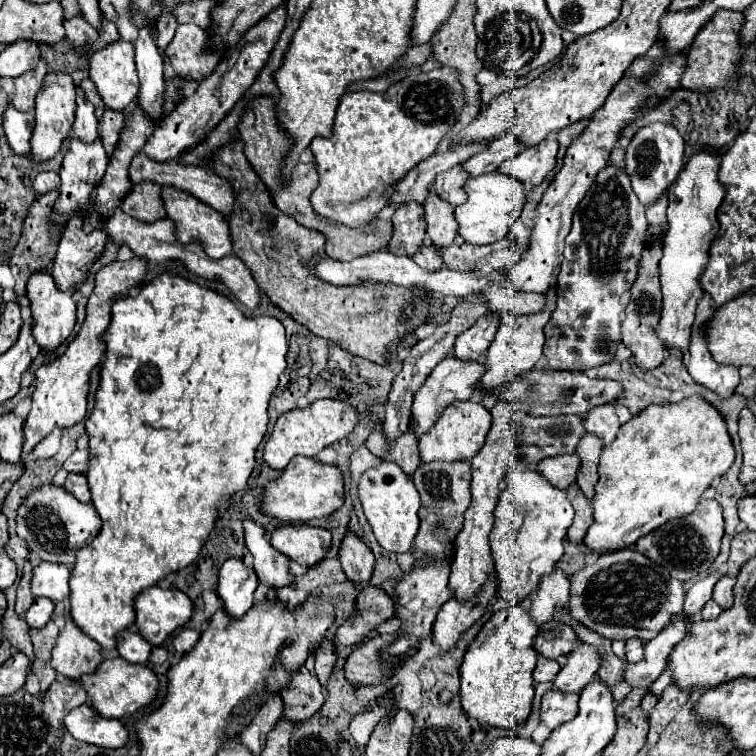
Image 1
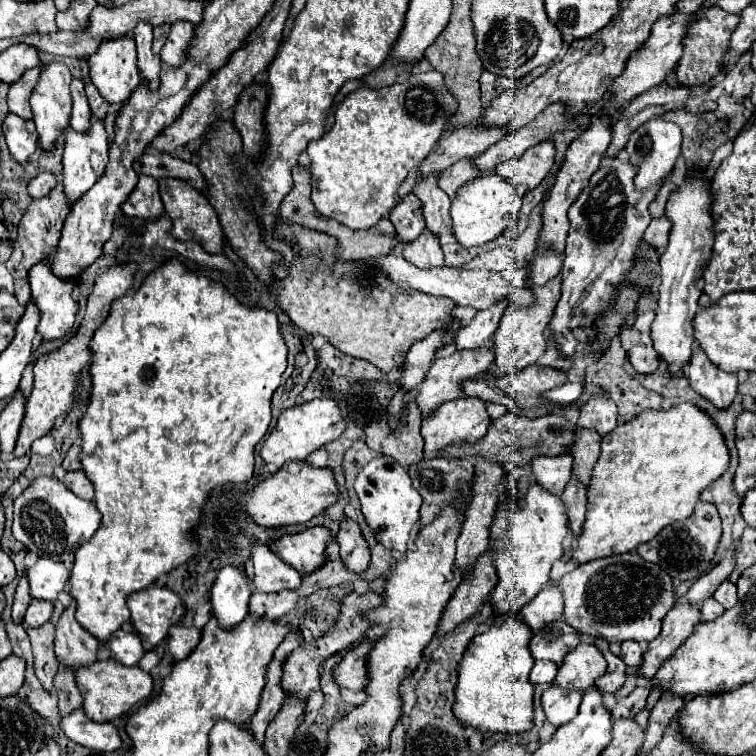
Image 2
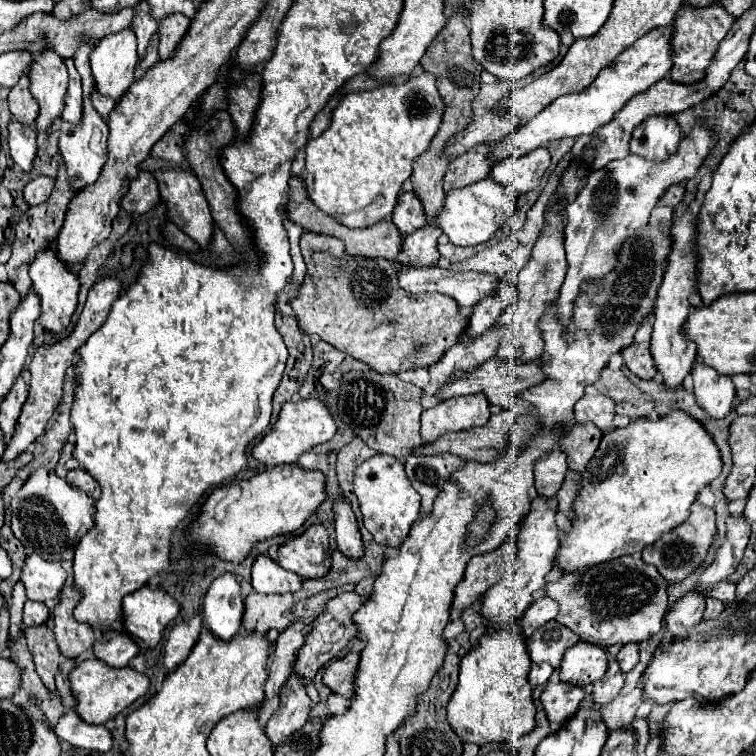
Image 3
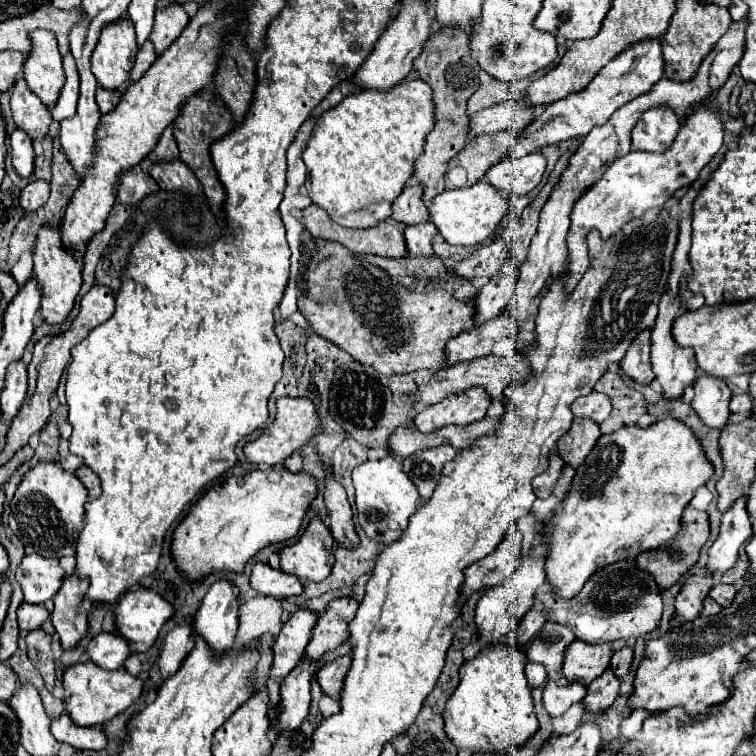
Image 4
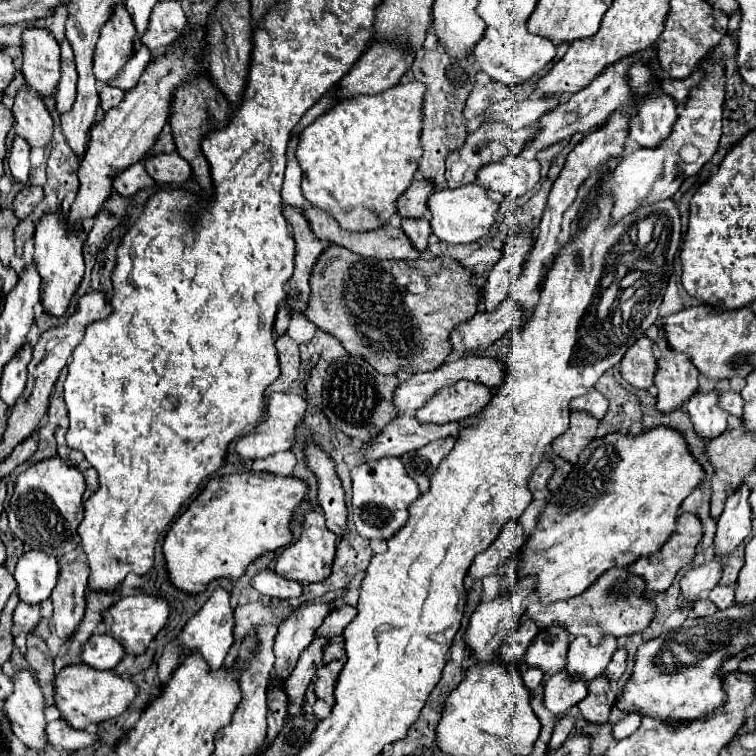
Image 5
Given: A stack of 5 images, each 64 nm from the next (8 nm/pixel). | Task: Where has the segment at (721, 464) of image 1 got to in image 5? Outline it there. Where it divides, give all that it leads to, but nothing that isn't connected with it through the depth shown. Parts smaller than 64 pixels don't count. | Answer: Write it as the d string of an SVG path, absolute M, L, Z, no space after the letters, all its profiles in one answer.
M656 426L636 436L612 432L592 440L564 486L546 504L526 544L520 570L516 562L510 564L510 578L536 574L536 590L544 604L582 594L608 568L628 566L640 556L658 552L676 530L682 502L704 476L682 432L670 426Z

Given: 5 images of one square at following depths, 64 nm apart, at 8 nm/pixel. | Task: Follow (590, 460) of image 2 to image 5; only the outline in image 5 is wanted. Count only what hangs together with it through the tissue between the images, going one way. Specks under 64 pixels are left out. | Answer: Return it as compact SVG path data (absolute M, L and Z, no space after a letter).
M572 412L568 432L564 432L552 442L554 454L570 464L576 464L580 452L594 440L596 428L598 428L596 418L588 416L586 412Z

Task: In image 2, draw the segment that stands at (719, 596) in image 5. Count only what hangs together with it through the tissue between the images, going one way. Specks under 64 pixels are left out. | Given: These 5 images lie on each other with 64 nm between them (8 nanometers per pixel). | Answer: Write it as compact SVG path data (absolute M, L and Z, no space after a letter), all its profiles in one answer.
M724 580L716 592L714 592L714 598L724 606L724 608L732 608L736 604L736 584L730 582L730 580Z

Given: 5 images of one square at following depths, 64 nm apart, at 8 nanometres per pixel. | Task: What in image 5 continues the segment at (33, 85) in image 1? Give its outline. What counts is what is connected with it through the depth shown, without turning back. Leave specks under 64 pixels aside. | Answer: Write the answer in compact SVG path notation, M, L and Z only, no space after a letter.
M22 86L18 90L12 114L16 134L22 136L30 146L46 146L52 140L54 120L40 100L40 94L36 94L32 88Z

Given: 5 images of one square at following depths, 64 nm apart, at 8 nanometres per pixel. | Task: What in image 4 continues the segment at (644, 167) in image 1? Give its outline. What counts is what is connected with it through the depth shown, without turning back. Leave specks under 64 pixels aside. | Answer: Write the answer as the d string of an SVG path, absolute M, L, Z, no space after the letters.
M652 108L642 114L632 130L632 148L644 152L664 152L678 136L680 120L670 108Z

